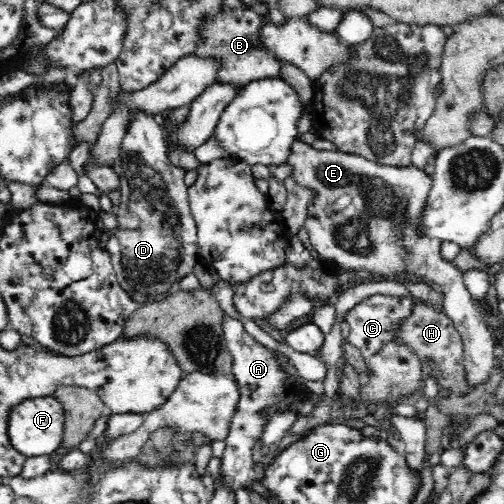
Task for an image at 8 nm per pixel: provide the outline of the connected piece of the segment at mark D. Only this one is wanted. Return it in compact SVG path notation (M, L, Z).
M140 112L122 140L122 154L115 160L113 169L120 179L120 204L116 208L118 224L110 230L109 244L105 250L111 256L114 272L120 286L138 304L161 301L180 290L180 282L192 273L199 260L197 224L189 207L188 186L184 183L186 172L176 168L169 159L169 145L162 135L159 118Z

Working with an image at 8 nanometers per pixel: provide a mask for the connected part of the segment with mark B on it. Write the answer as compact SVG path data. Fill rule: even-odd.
M223 3L214 18L204 18L197 28L199 39L192 49L191 56L211 58L219 67L216 69L214 83L230 85L234 89L246 86L252 80L280 77L280 61L276 55L260 41L262 38L263 18L252 9L226 7Z

